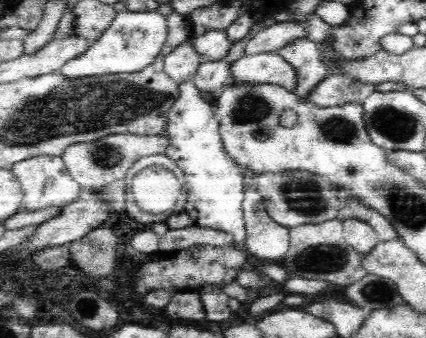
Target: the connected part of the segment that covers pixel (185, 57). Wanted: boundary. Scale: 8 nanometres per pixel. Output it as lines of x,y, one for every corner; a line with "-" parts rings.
189,40
184,44
174,46
165,56
164,71
177,85
187,82
187,80
194,81
197,68
201,66
203,60
203,56
195,50
192,41

